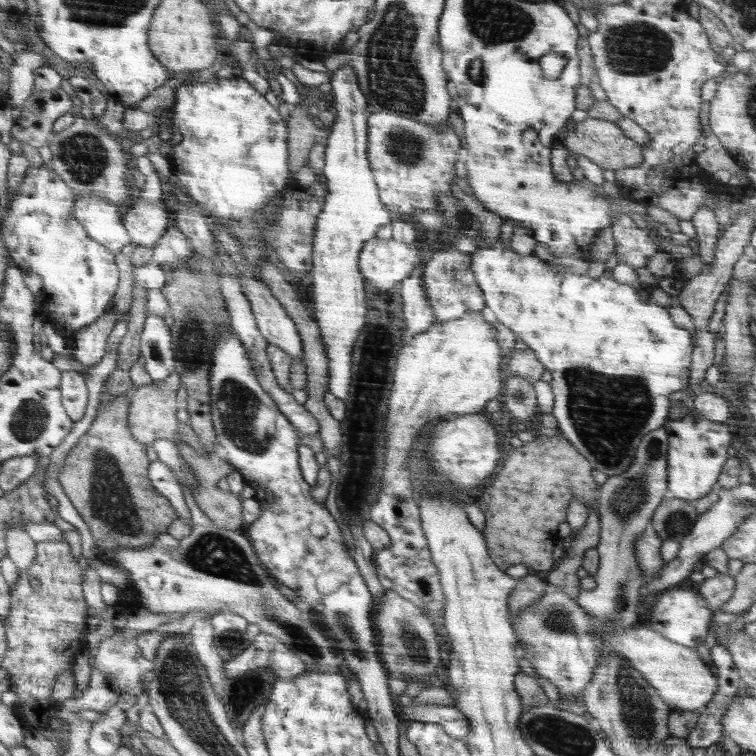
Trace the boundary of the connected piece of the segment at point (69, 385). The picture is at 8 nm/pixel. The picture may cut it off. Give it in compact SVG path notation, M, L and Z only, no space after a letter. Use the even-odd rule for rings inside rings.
M64 371L61 388L63 404L69 416L76 422L82 420L86 416L88 402L90 402L90 390L88 390L84 373Z

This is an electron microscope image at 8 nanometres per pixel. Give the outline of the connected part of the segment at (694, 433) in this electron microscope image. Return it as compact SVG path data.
M688 415L666 425L666 430L670 432L668 470L671 497L680 498L684 502L694 502L704 498L712 490L722 472L724 462L728 460L728 446L733 436L728 430L728 423L711 422Z

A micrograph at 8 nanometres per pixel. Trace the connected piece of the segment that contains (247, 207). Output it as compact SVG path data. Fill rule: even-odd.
M242 76L221 80L215 77L208 82L196 84L184 83L175 92L174 132L181 132L184 138L176 145L174 159L170 160L174 181L210 217L242 220L267 208L272 196L288 186L288 182L292 180L291 132L288 130L288 118L280 114L280 104L272 106L267 95L252 88Z

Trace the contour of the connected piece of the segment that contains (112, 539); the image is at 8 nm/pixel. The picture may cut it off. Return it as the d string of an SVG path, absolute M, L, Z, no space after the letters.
M103 388L100 396L100 409L97 419L93 422L91 429L79 439L72 451L67 455L66 463L60 474L61 484L71 499L83 520L89 525L95 546L99 549L97 557L108 566L119 568L126 574L129 587L121 589L124 598L115 608L125 610L130 615L130 610L142 608L144 602L132 572L120 565L117 560L119 548L146 548L154 542L159 542L160 534L166 534L171 526L179 519L179 511L175 504L155 485L151 479L152 463L148 458L148 445L140 442L135 436L130 424L130 411L133 392L124 396L112 396L108 390Z

